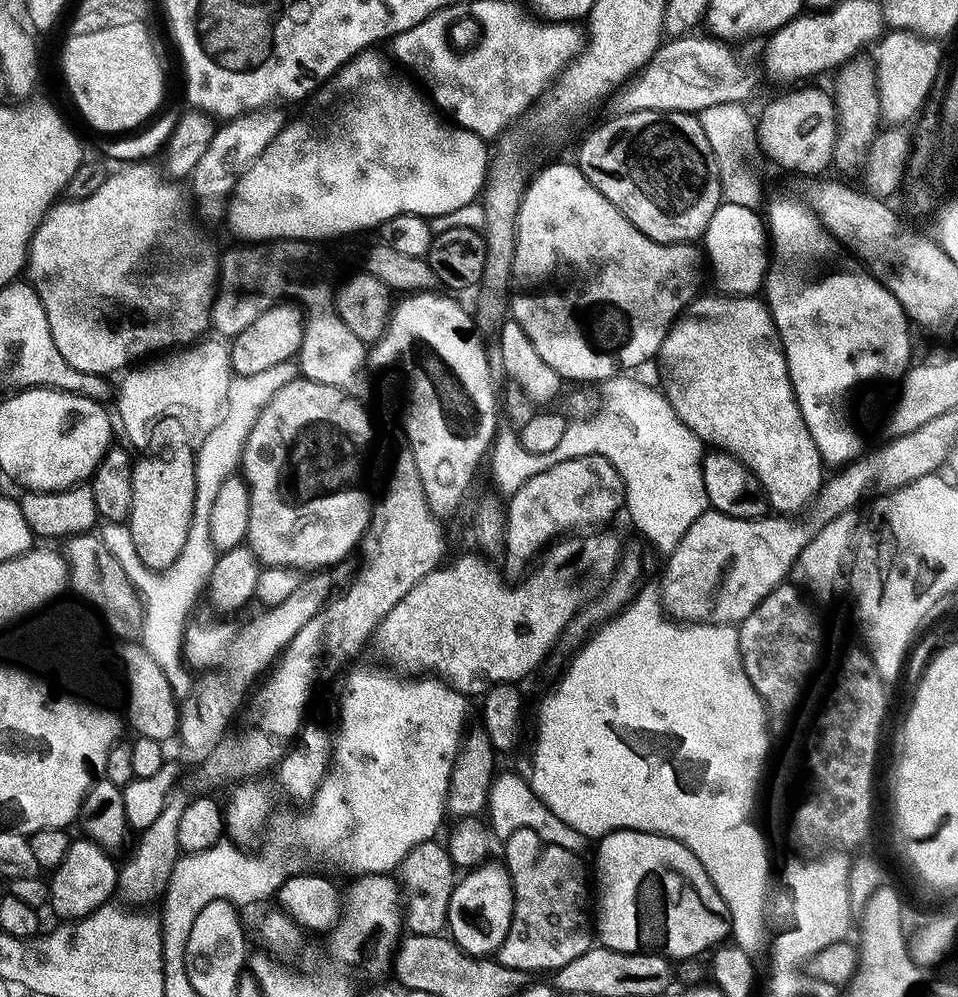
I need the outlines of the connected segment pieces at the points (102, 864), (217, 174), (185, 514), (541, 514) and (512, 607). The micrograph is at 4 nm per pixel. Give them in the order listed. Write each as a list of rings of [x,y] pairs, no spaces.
[[[87,838],[73,839],[66,850],[66,858],[62,860],[57,868],[51,869],[52,880],[47,881],[48,904],[56,916],[61,916],[61,921],[75,922],[84,919],[91,912],[97,912],[102,905],[109,903],[113,899],[118,888],[118,864],[112,861],[109,853],[102,846],[98,846],[94,841]]]
[[[269,106],[258,112],[245,112],[243,116],[238,116],[231,122],[221,123],[215,129],[206,154],[199,159],[190,175],[190,192],[198,205],[201,217],[204,215],[208,220],[216,220],[223,212],[225,215],[226,205],[236,188],[237,176],[254,158],[258,158],[258,154],[262,154],[262,150],[266,150],[266,146],[270,146],[272,139],[284,128],[286,117],[280,112],[275,112],[276,110],[275,107]]]
[[[171,447],[155,454],[145,455],[142,459],[145,460],[137,459],[132,466],[133,505],[130,506],[130,514],[126,521],[126,525],[133,534],[134,547],[138,552],[138,557],[141,558],[142,562],[144,562],[147,567],[152,568],[154,571],[161,571],[162,569],[170,566],[170,564],[174,562],[176,558],[178,558],[178,554],[182,553],[182,548],[186,543],[187,528],[190,526],[191,514],[194,510],[196,458],[193,449],[185,447]]]
[[[583,456],[573,460],[557,459],[555,464],[536,472],[534,478],[527,480],[517,492],[511,493],[507,500],[503,567],[506,572],[508,567],[509,577],[520,578],[525,575],[537,553],[553,538],[560,538],[577,530],[592,530],[597,526],[607,525],[604,523],[614,519],[616,511],[625,507],[626,493],[618,470],[614,470],[614,466],[606,462],[606,458]]]
[[[592,530],[587,534],[557,539],[539,557],[540,565],[538,560],[531,569],[532,576],[530,572],[519,581],[520,588],[511,588],[501,569],[488,561],[491,559],[480,554],[460,556],[456,564],[436,568],[414,585],[410,594],[406,594],[406,598],[402,598],[402,602],[398,602],[398,606],[394,606],[376,627],[374,645],[381,658],[389,660],[397,673],[431,674],[452,685],[457,692],[480,694],[494,684],[520,682],[547,658],[548,651],[555,646],[556,639],[559,641],[563,637],[568,624],[589,600],[604,591],[616,573],[622,555],[620,536],[604,531],[608,530]]]

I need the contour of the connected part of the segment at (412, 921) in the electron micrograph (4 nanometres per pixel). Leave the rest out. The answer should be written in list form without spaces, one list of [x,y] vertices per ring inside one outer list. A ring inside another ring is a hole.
[[[435,839],[422,842],[406,854],[398,869],[398,883],[402,889],[402,920],[414,936],[434,936],[445,931],[448,924],[450,894],[458,879],[447,847]]]

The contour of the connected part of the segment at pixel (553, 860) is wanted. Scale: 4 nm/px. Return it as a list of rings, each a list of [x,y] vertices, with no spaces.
[[[523,828],[522,830],[514,830],[514,834],[510,834],[503,841],[504,844],[504,856],[502,855],[503,863],[508,866],[508,873],[512,879],[512,889],[514,890],[514,914],[512,915],[512,921],[510,922],[510,930],[506,934],[506,938],[502,942],[500,951],[498,953],[498,960],[506,967],[513,967],[514,970],[530,971],[535,974],[541,974],[541,972],[551,973],[553,970],[560,969],[568,962],[573,962],[574,958],[578,958],[585,951],[591,948],[594,944],[594,920],[590,915],[590,896],[588,900],[588,884],[590,888],[590,876],[584,873],[584,864],[577,853],[570,850],[562,850],[562,846],[554,846],[548,844],[538,835],[534,830],[529,828]]]

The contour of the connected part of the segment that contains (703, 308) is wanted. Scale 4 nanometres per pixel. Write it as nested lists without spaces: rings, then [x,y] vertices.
[[[697,295],[684,309],[662,342],[658,361],[664,375],[663,394],[674,406],[674,414],[690,426],[698,439],[736,457],[753,472],[773,513],[800,514],[826,480],[826,468],[810,430],[804,425],[774,318],[768,313],[767,303],[755,295],[704,295]]]

